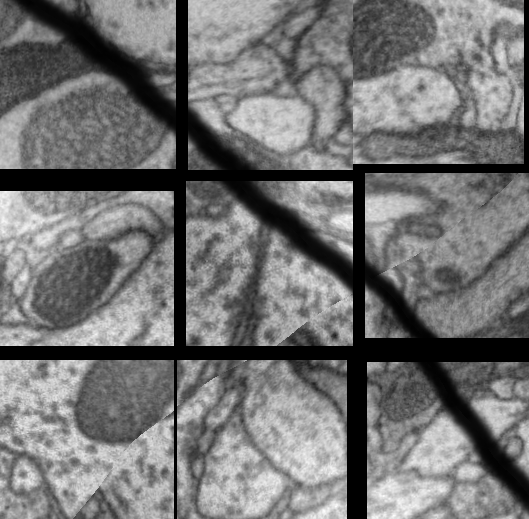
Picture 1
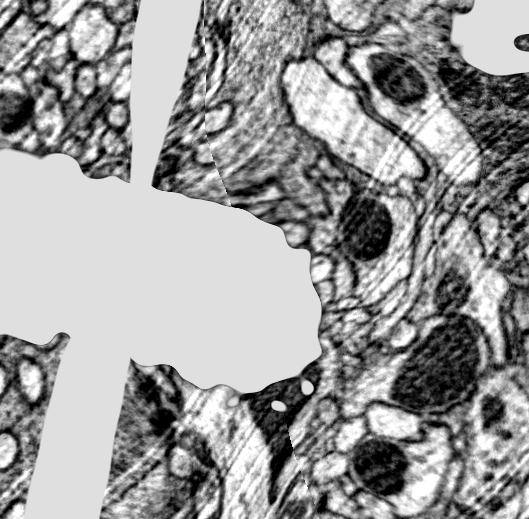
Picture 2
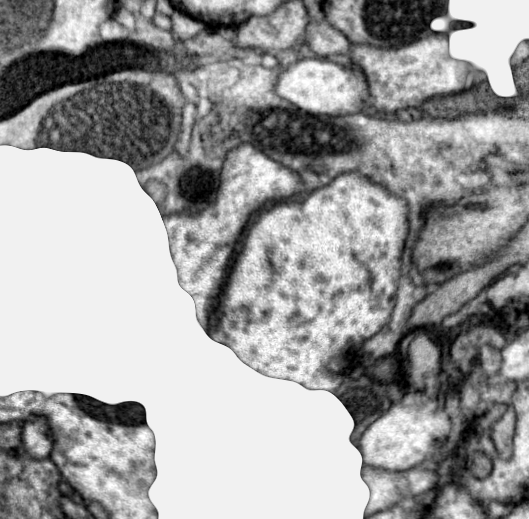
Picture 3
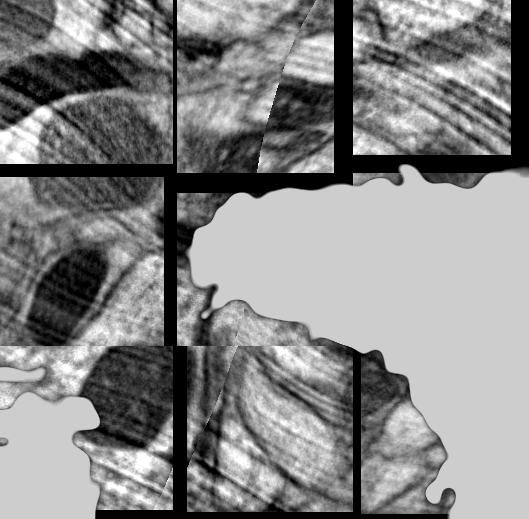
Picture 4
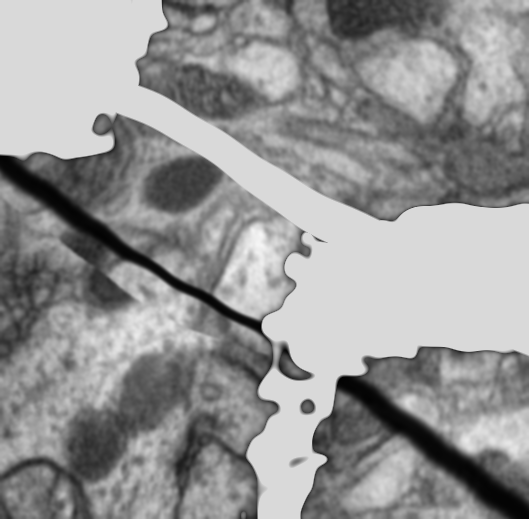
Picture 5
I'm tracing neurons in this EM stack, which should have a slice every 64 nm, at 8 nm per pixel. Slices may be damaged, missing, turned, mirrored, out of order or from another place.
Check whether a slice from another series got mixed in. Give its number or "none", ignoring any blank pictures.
2

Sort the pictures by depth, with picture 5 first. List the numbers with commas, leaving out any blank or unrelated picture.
5, 1, 4, 3

